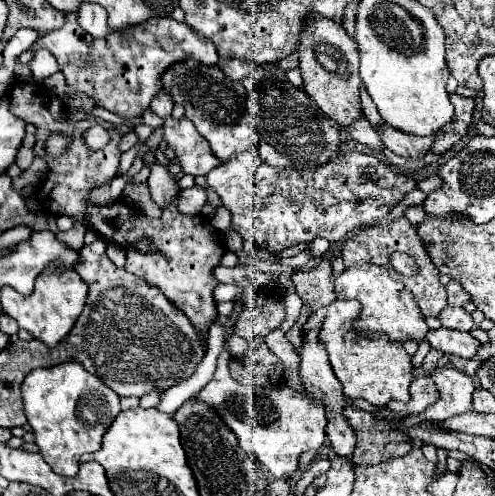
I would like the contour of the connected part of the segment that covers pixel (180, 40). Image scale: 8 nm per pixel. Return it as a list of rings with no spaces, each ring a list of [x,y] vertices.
[[[66,14],[62,28],[40,36],[30,46],[30,50],[38,48],[50,50],[60,64],[60,72],[68,84],[62,98],[64,104],[70,102],[74,92],[84,92],[86,96],[98,100],[98,106],[124,120],[142,116],[142,112],[150,106],[152,98],[162,90],[162,86],[158,86],[158,78],[166,66],[184,62],[184,58],[198,58],[202,64],[218,62],[216,48],[210,40],[198,38],[184,22],[174,22],[172,18],[154,18],[152,22],[130,30],[114,30],[104,38],[94,38],[78,26],[76,14]]]

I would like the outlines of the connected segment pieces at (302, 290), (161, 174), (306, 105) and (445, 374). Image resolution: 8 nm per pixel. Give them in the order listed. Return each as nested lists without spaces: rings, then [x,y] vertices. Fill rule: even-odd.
[[[322,258],[316,266],[304,272],[296,272],[292,278],[296,282],[296,292],[302,298],[304,306],[310,308],[310,314],[320,310],[322,306],[328,306],[336,300],[334,294],[334,278],[332,278],[332,264],[330,260]]]
[[[155,160],[148,178],[150,194],[159,208],[168,206],[179,192],[174,175],[165,166]]]
[[[266,64],[266,66],[258,66],[242,84],[246,89],[256,89],[254,95],[248,95],[246,98],[246,110],[250,114],[250,122],[254,126],[254,130],[258,130],[260,136],[260,158],[262,162],[266,162],[268,166],[274,168],[294,168],[294,166],[316,166],[322,162],[328,162],[330,158],[334,158],[334,152],[340,150],[340,130],[338,126],[326,118],[326,114],[322,114],[322,110],[318,110],[318,106],[314,106],[314,100],[298,86],[294,86],[286,72],[276,66],[276,64]]]
[[[448,366],[436,368],[428,376],[438,386],[440,400],[434,406],[430,406],[428,410],[424,410],[420,415],[405,417],[400,422],[400,425],[407,429],[423,421],[434,420],[434,422],[442,422],[442,420],[446,420],[450,416],[456,416],[456,414],[472,410],[474,378],[462,374],[462,372],[454,370],[454,368],[448,368]]]

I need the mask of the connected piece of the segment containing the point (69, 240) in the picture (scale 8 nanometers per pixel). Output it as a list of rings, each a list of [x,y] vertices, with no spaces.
[[[72,228],[72,230],[68,230],[68,232],[58,232],[56,234],[62,242],[66,242],[68,246],[72,246],[74,250],[80,250],[82,246],[84,246],[84,230],[82,228]]]

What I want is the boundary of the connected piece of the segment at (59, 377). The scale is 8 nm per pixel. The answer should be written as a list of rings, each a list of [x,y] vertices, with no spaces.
[[[66,362],[54,368],[32,370],[22,384],[24,414],[34,434],[34,442],[40,448],[46,464],[60,476],[76,476],[80,468],[80,456],[86,452],[96,452],[102,448],[102,436],[120,414],[120,396],[104,386],[96,376],[88,374],[78,362]]]

